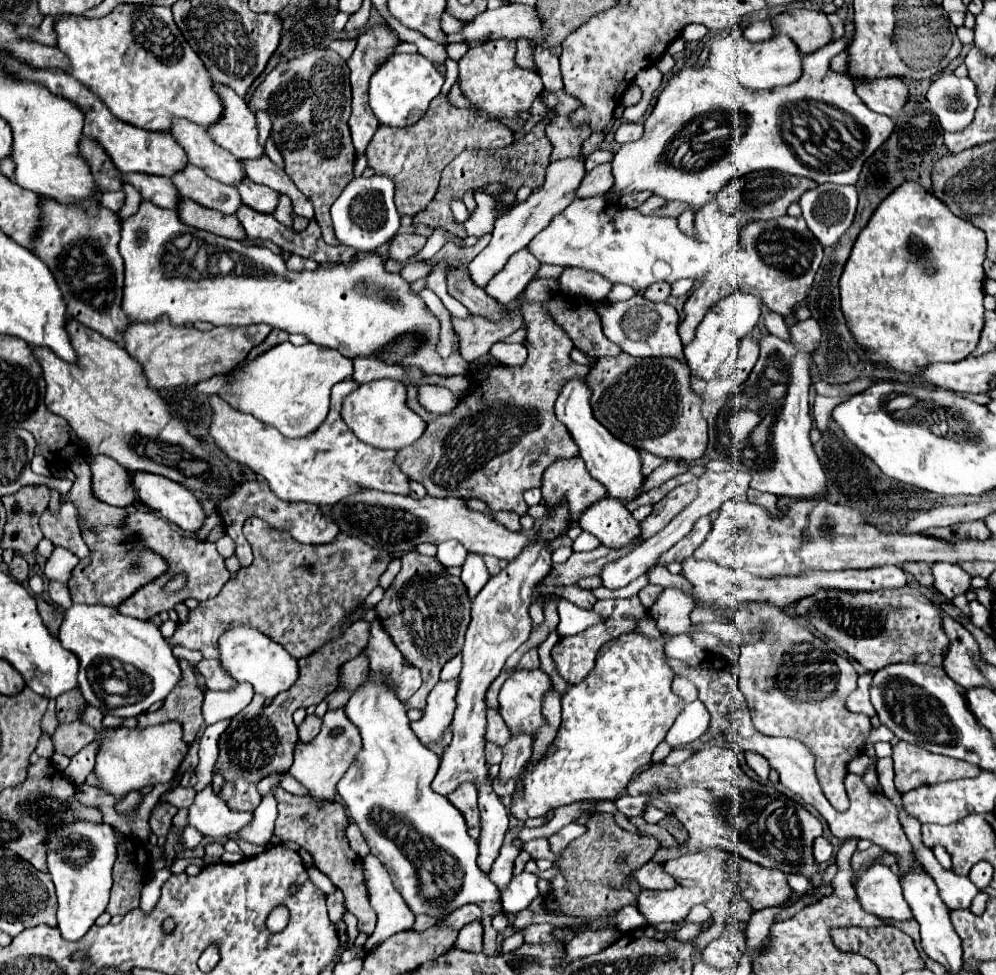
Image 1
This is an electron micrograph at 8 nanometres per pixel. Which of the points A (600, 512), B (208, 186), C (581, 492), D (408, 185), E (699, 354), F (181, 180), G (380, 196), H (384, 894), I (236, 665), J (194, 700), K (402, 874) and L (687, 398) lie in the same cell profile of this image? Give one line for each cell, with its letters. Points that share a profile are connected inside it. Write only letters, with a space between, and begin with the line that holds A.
A
B F
C
D
E
G
H
I
J
K
L

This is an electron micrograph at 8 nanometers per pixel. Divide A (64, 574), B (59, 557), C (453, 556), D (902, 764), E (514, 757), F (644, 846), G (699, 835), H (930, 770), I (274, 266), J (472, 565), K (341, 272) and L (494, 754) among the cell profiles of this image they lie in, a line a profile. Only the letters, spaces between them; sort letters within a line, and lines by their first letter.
A B
C
D H
E
F
G
I K
J
L

